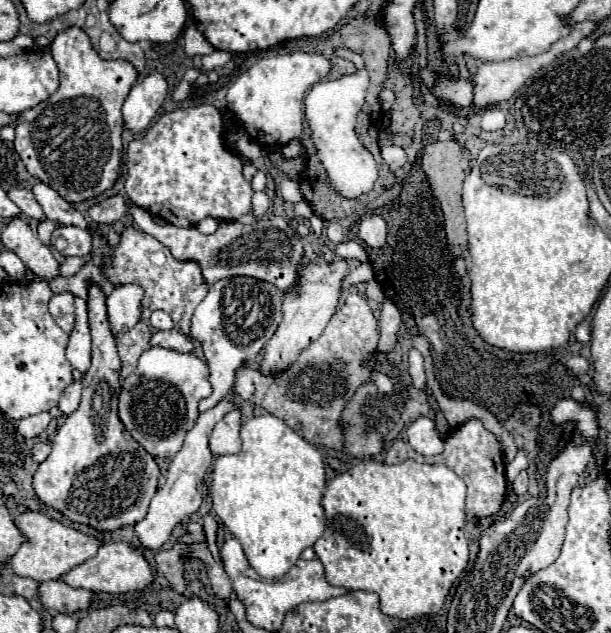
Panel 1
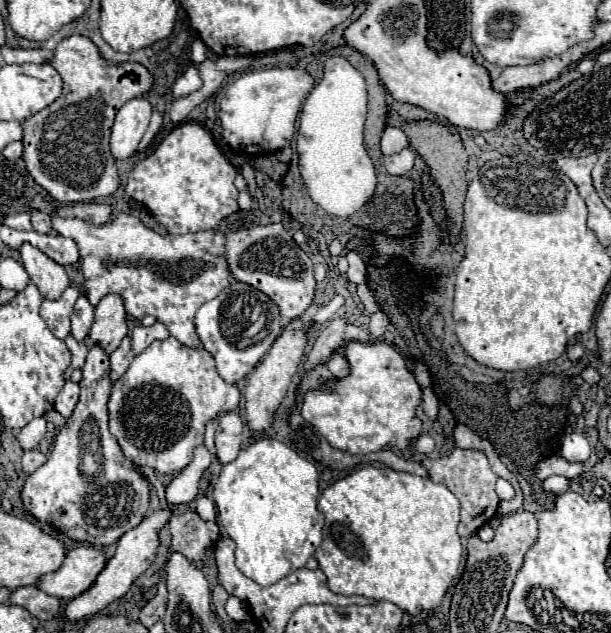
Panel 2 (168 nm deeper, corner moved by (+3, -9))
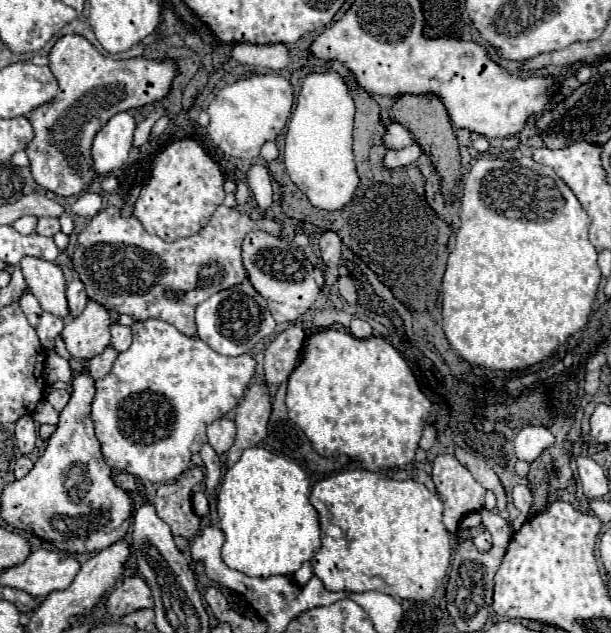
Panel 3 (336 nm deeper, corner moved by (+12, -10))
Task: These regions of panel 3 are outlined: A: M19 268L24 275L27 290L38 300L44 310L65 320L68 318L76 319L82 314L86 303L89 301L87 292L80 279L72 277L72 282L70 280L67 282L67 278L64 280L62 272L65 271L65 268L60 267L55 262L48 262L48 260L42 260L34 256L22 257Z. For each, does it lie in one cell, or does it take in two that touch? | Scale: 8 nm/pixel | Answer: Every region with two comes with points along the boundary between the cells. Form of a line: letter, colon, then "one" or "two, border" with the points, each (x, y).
A: two, border (67, 282), (65, 298), (69, 317)

